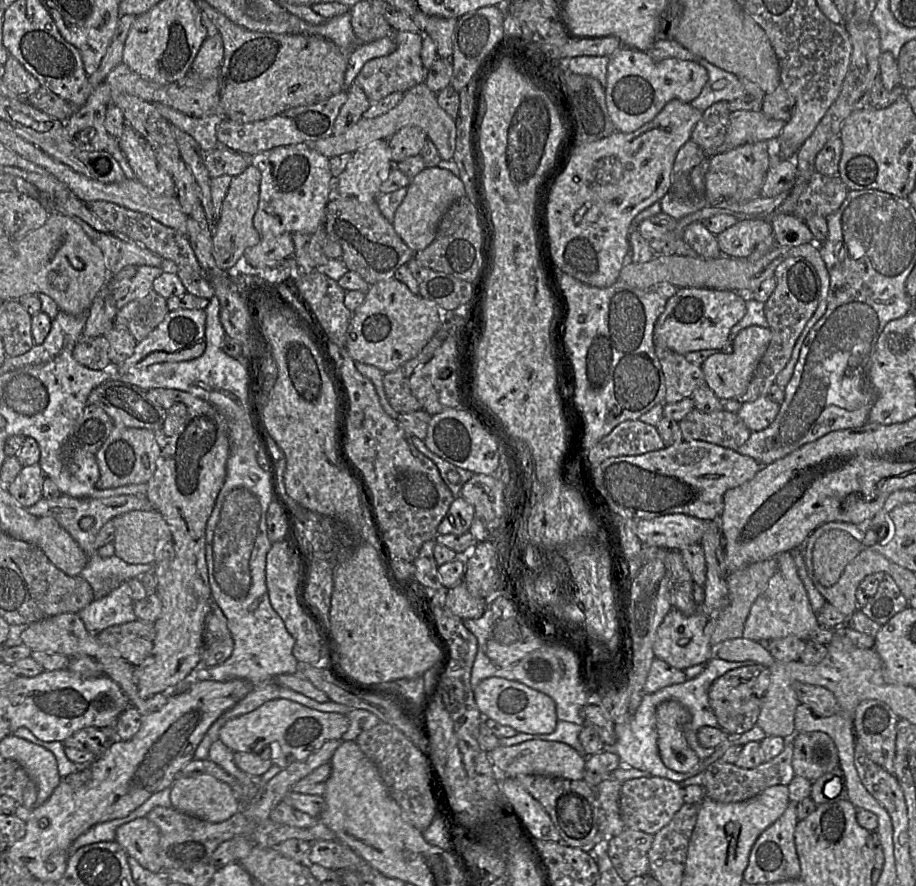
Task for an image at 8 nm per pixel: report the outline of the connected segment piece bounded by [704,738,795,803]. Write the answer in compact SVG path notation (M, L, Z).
M784 738L784 740L785 747L779 755L768 762L761 763L753 769L741 768L735 763L725 763L721 760L708 765L705 769L704 784L707 797L722 803L736 803L748 800L771 786L788 786L791 780L795 777L795 772L792 766L793 743L791 738Z

